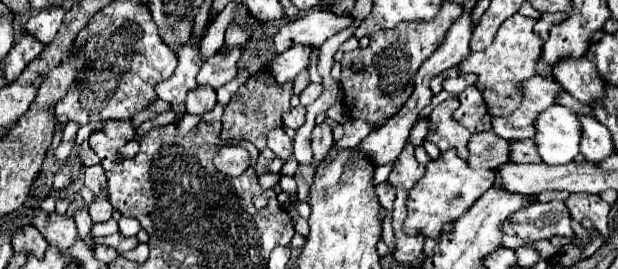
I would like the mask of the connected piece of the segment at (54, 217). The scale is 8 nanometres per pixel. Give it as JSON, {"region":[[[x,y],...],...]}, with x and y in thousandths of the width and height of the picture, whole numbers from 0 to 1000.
{"region":[[[58,781],[55,788],[55,840],[68,862],[68,877],[78,892],[78,907],[84,907],[97,929],[113,922],[126,877],[120,818],[107,796],[104,803],[94,796],[94,788],[71,803],[68,781]]]}

